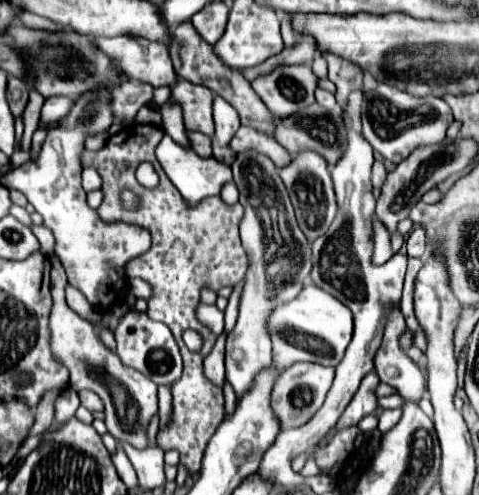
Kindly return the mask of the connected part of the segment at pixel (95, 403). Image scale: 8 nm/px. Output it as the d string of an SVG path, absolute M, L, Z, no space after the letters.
M81 390L79 398L81 398L81 404L85 404L85 408L89 408L91 412L103 412L103 400L95 392Z

